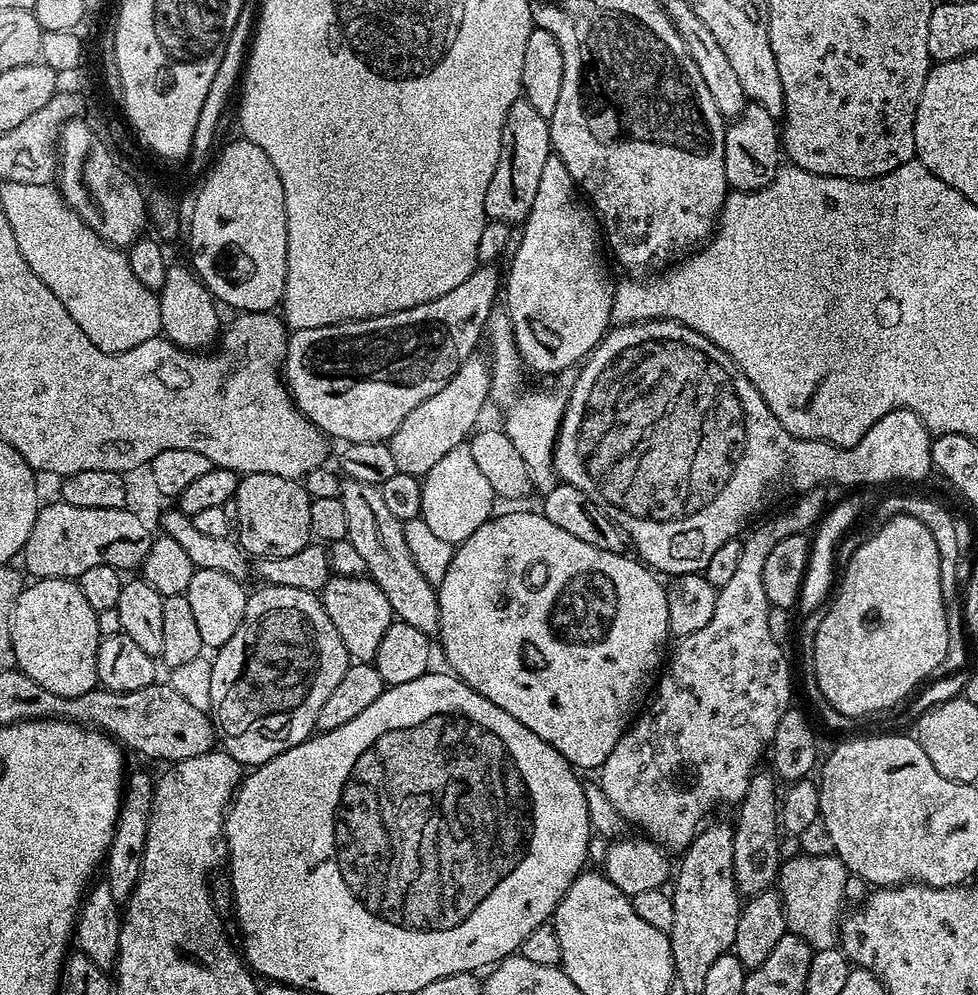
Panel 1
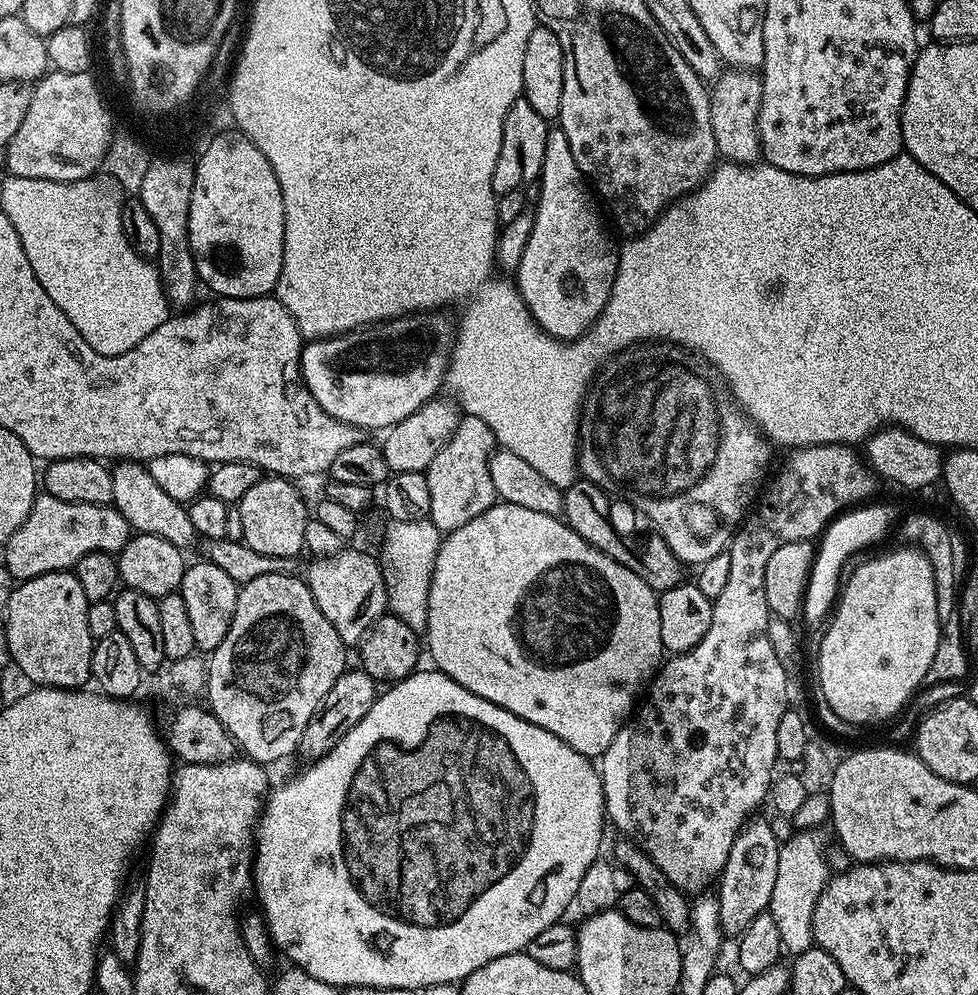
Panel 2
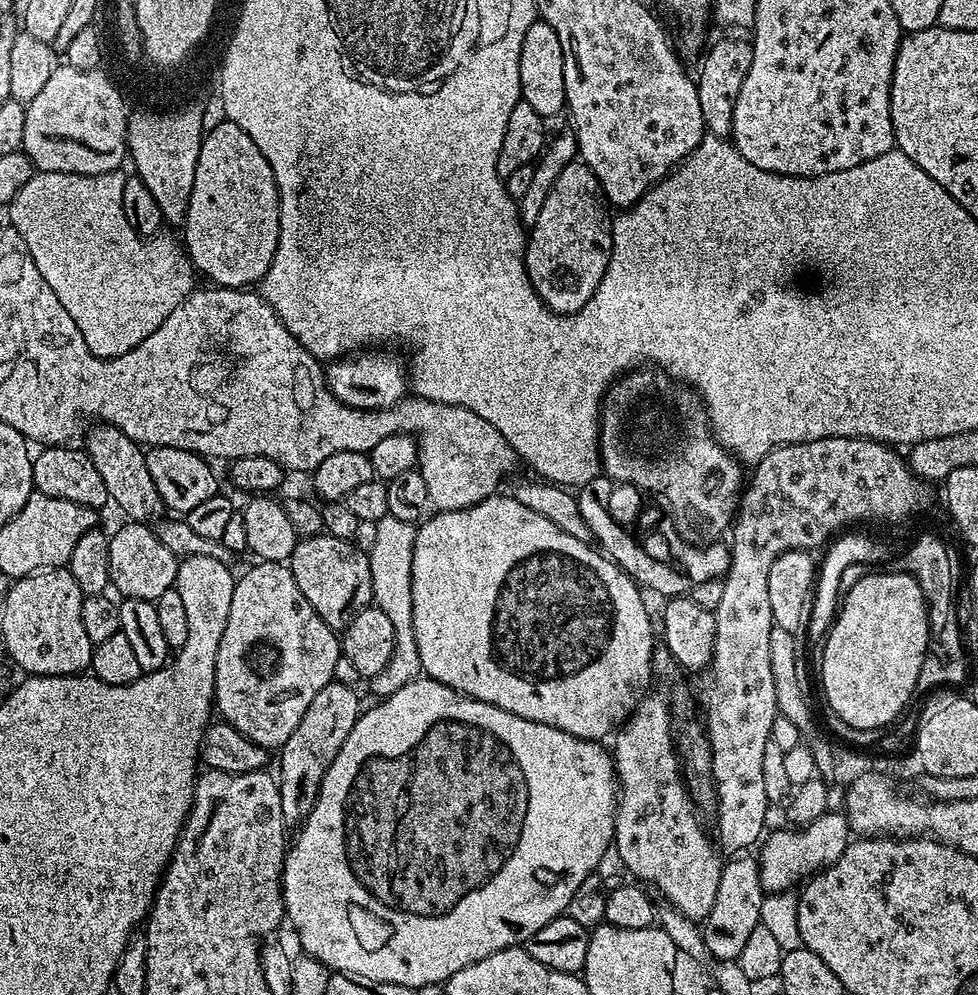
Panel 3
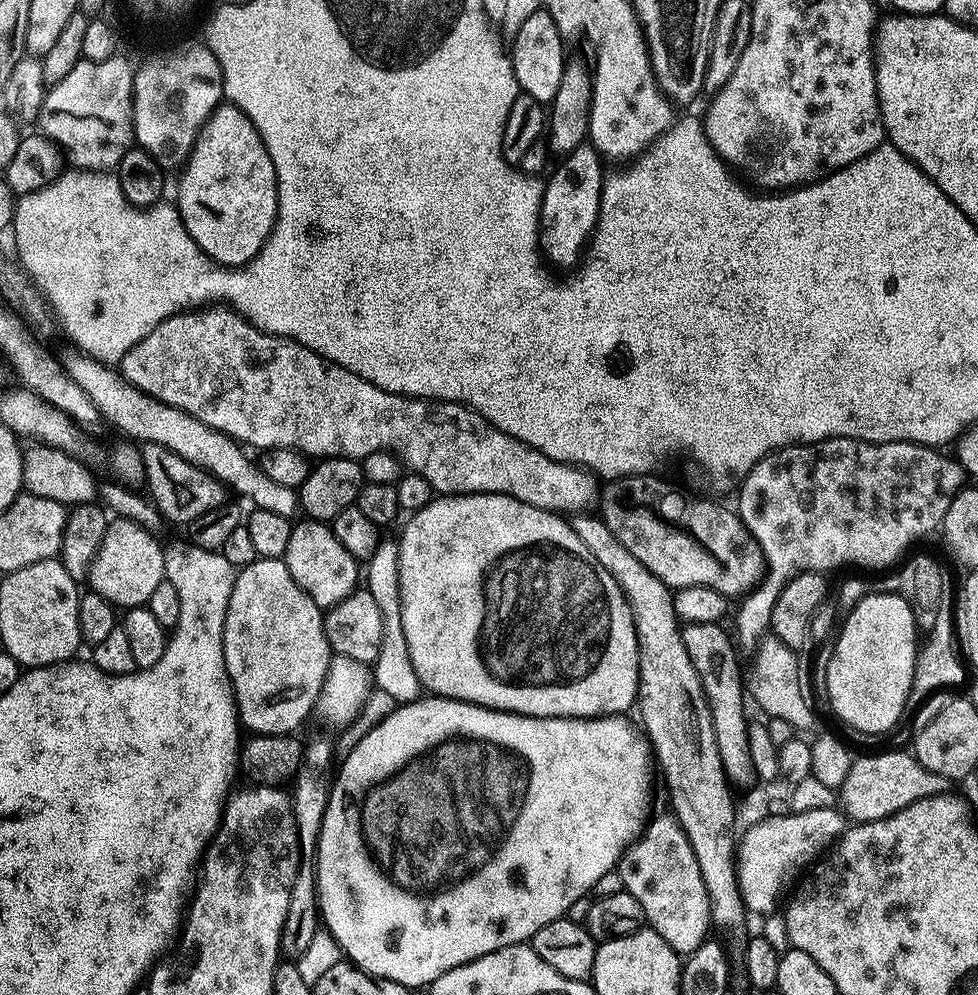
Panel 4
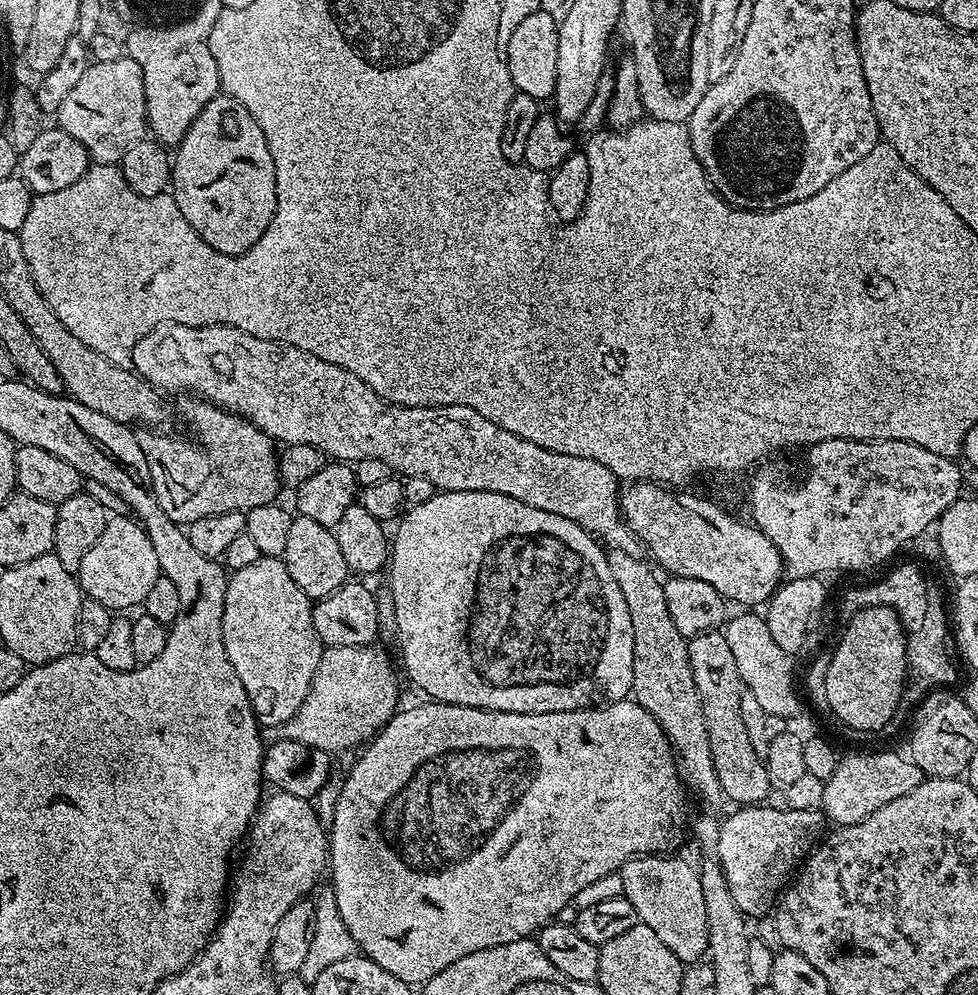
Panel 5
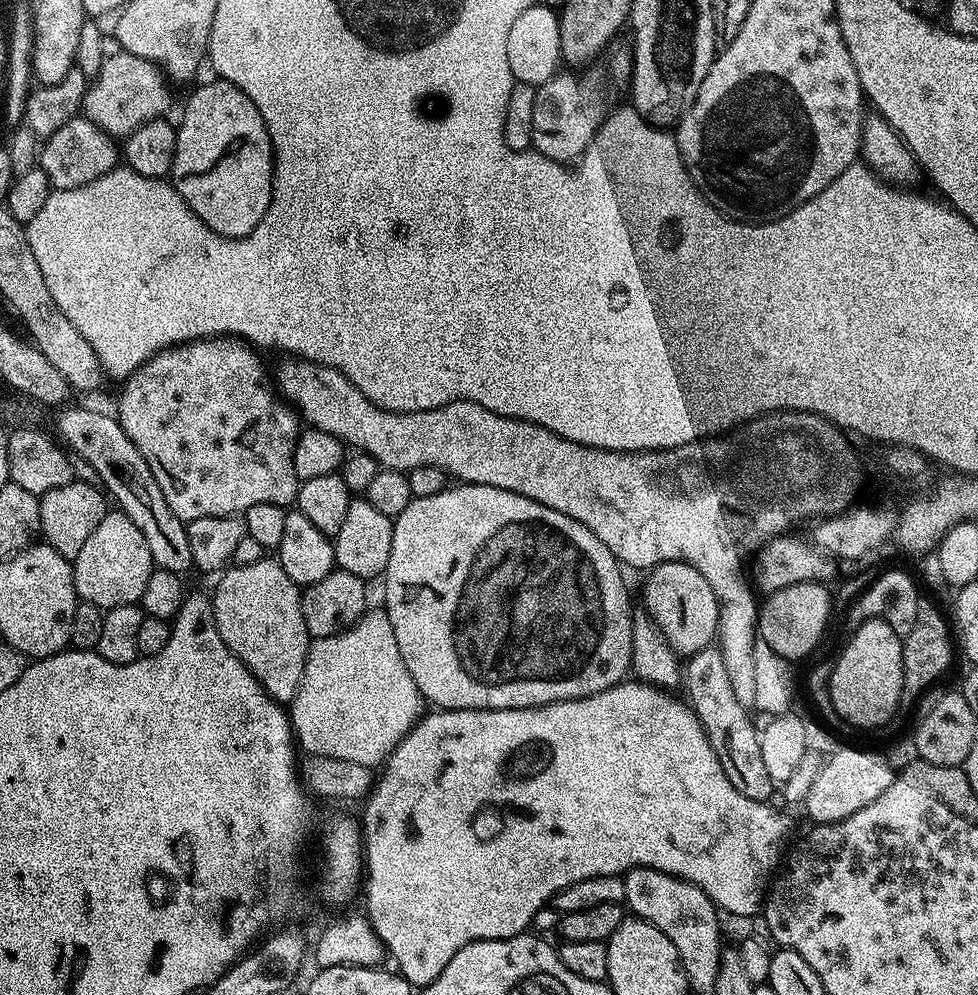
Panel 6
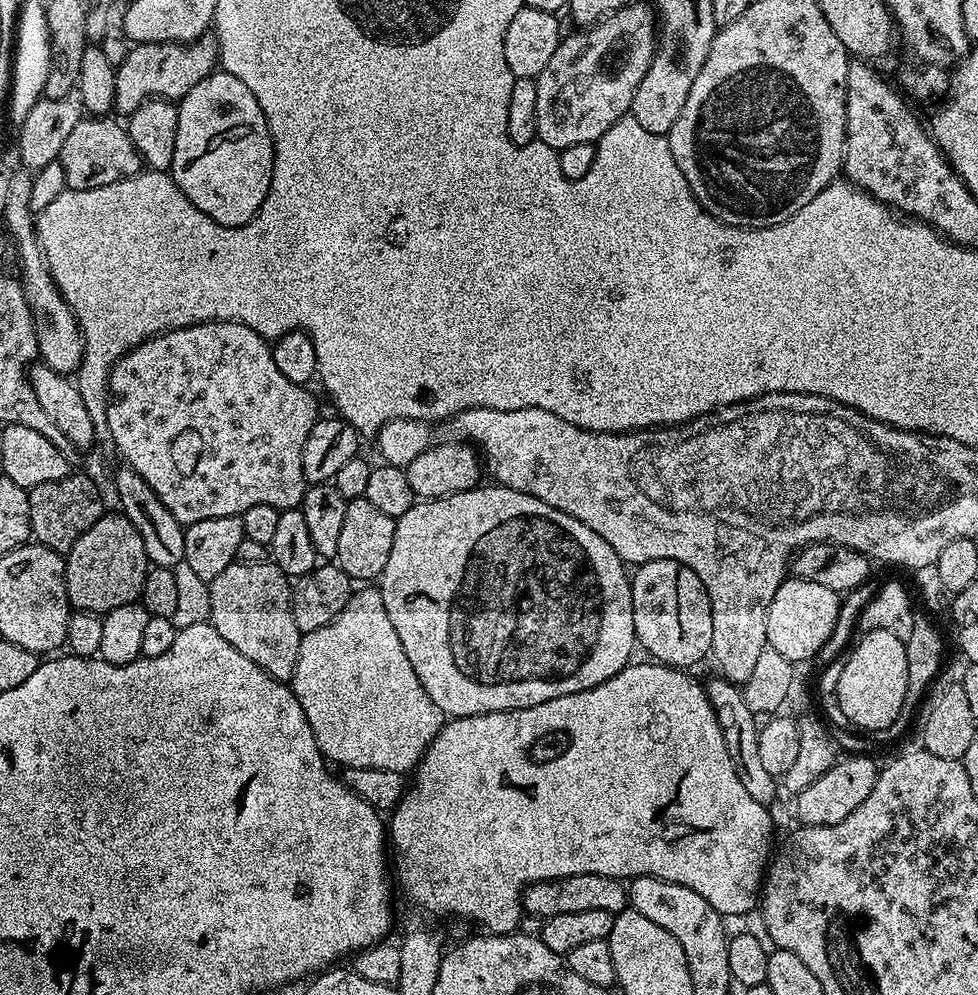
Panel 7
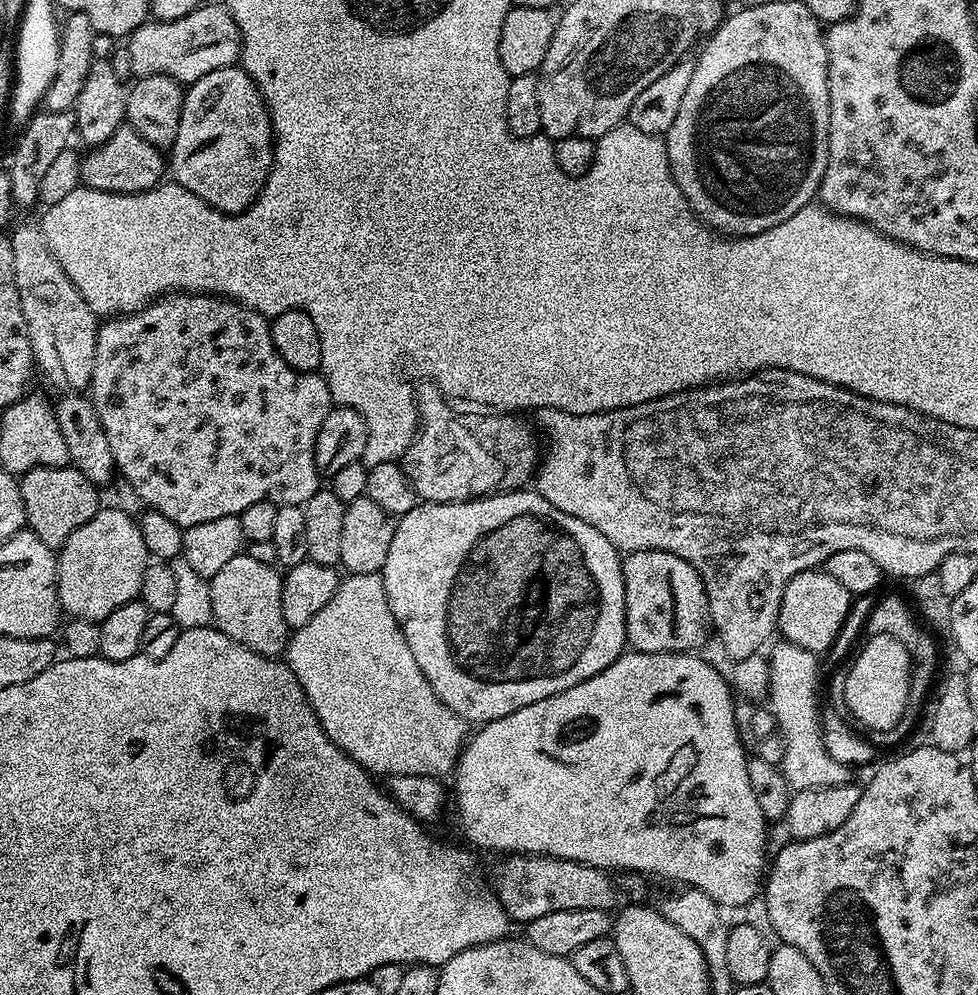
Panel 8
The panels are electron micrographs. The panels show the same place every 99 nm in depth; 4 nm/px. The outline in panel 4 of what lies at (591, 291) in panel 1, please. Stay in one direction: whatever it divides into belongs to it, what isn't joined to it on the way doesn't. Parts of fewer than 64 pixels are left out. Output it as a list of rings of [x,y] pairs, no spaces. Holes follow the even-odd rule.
[[[588,142],[581,144],[578,150],[563,157],[557,164],[560,165],[556,173],[544,184],[544,198],[540,201],[538,247],[547,263],[549,260],[560,268],[572,268],[576,263],[581,263],[586,245],[591,241],[600,219],[600,195],[604,189],[606,172],[600,169],[600,153]]]

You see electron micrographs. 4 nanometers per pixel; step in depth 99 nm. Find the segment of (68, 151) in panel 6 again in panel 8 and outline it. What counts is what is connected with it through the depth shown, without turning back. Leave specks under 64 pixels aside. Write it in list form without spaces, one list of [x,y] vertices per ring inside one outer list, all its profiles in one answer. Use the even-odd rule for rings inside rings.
[[[131,126],[118,129],[105,144],[97,144],[80,161],[80,184],[103,192],[134,194],[156,187],[166,176],[166,160],[161,149],[155,148]]]

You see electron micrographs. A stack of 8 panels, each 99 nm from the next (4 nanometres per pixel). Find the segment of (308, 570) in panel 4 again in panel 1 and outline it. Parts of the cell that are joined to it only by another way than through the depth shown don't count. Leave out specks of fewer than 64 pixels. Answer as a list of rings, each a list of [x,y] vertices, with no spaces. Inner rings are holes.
[[[367,575],[329,576],[326,586],[319,593],[322,606],[330,622],[334,622],[338,634],[342,637],[342,646],[346,646],[349,657],[356,662],[375,661],[378,645],[392,625],[394,613],[386,594]]]

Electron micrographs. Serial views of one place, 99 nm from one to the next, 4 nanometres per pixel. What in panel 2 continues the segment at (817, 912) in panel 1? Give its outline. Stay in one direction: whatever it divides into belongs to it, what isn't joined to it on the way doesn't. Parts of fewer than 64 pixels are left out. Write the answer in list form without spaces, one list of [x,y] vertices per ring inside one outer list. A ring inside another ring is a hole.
[[[798,830],[788,841],[781,843],[777,879],[766,909],[778,927],[783,949],[792,956],[813,947],[814,906],[830,879],[827,855],[816,835],[818,834],[812,830]]]

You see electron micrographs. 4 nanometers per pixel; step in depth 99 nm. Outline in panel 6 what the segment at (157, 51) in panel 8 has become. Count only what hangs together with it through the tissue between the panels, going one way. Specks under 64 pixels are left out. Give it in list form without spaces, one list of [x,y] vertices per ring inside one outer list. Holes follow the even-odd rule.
[[[129,52],[117,56],[109,56],[88,85],[88,93],[84,96],[83,115],[103,132],[113,138],[126,138],[134,130],[138,130],[146,122],[159,120],[165,115],[164,111],[172,104],[172,96],[168,93],[169,85],[166,77],[155,64],[146,58],[138,58]]]

